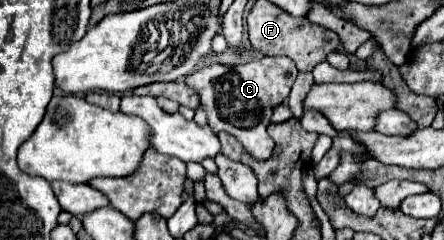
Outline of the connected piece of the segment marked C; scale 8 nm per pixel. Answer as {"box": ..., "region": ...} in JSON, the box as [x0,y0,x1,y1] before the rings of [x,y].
{"box":[184,56,298,158],"region":[[[264,56],[238,66],[210,64],[192,76],[186,76],[184,82],[200,94],[202,106],[208,114],[208,124],[214,132],[228,132],[236,136],[256,158],[270,158],[274,146],[266,128],[272,124],[272,110],[288,98],[296,76],[298,68],[290,58]]]}

